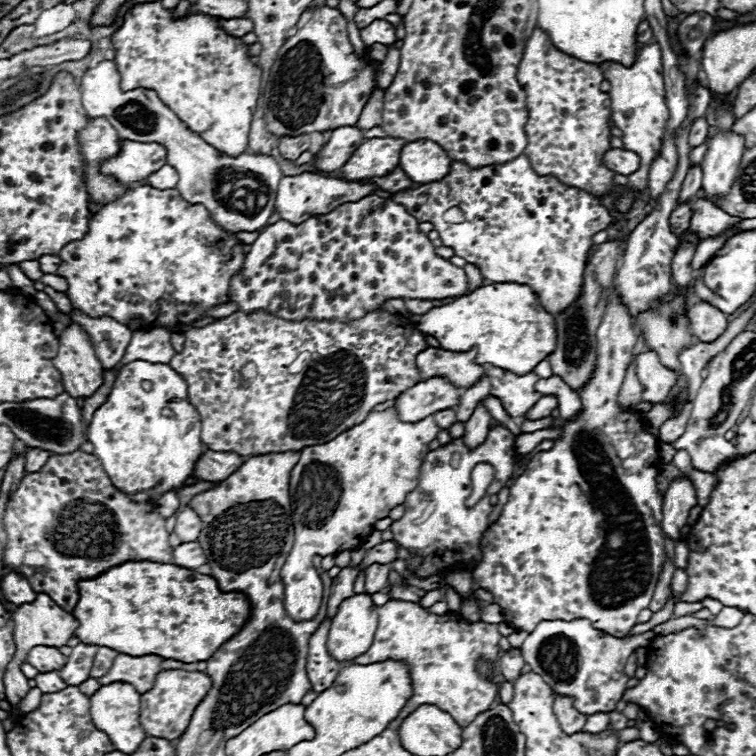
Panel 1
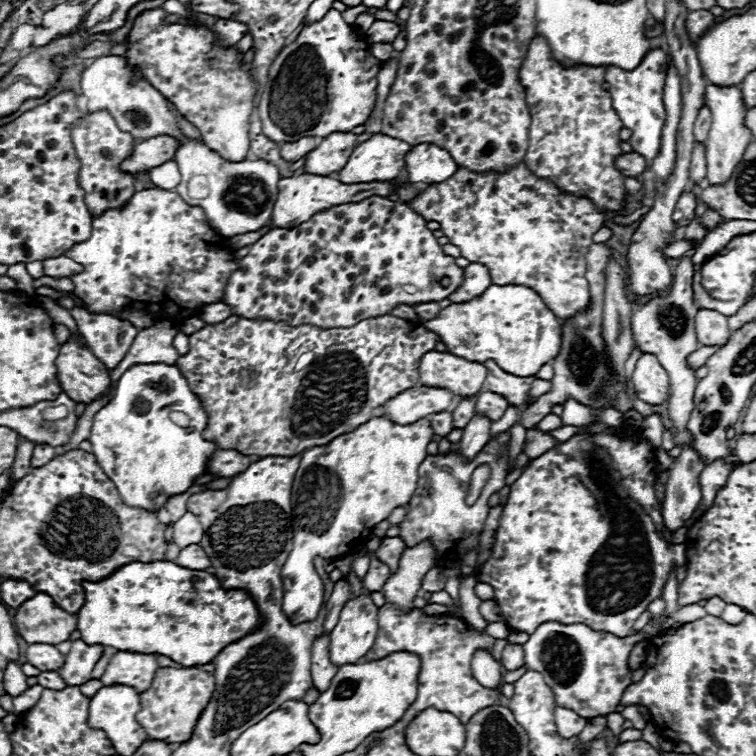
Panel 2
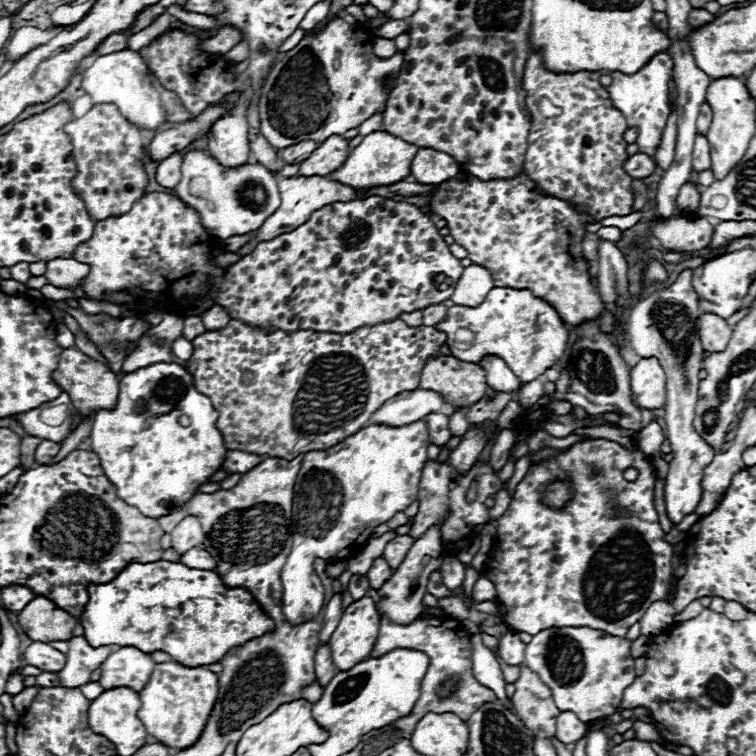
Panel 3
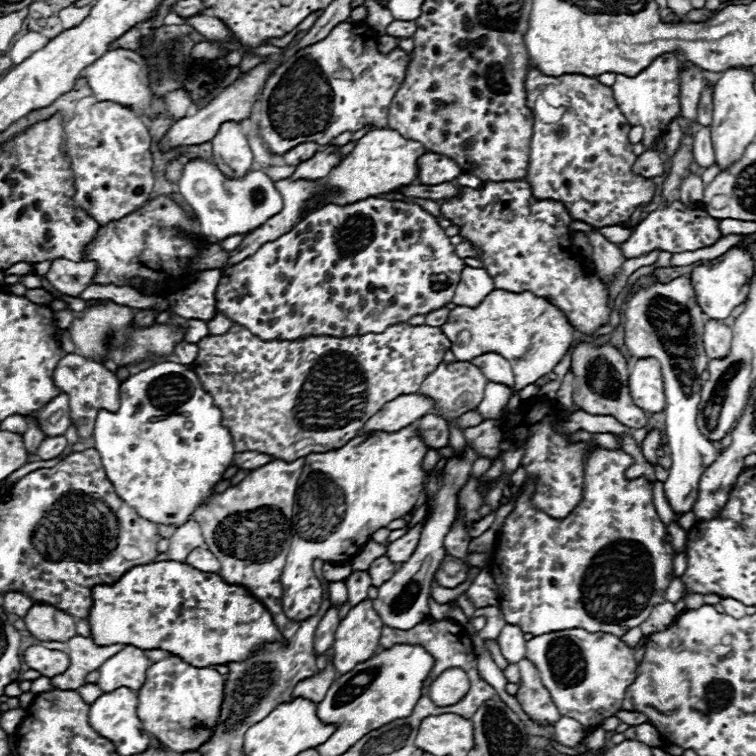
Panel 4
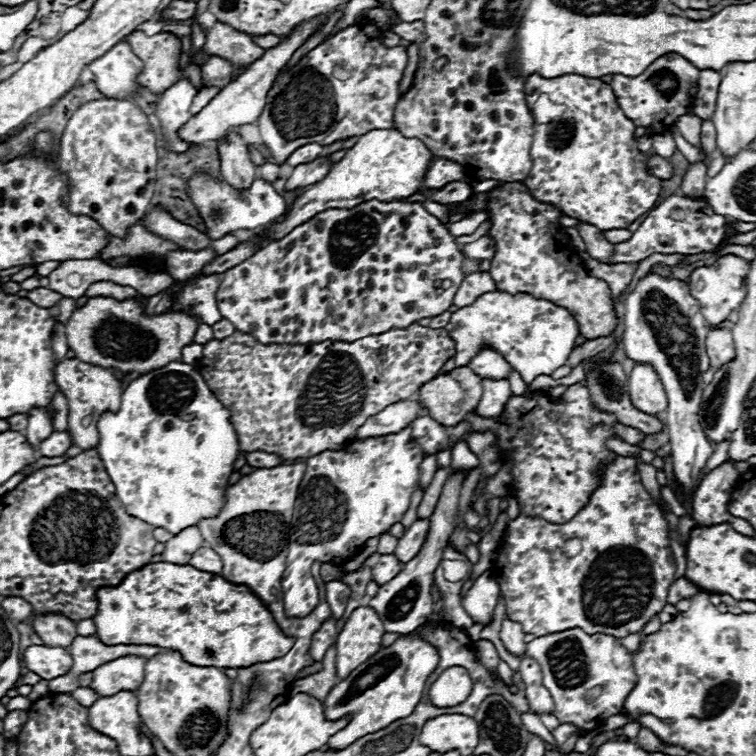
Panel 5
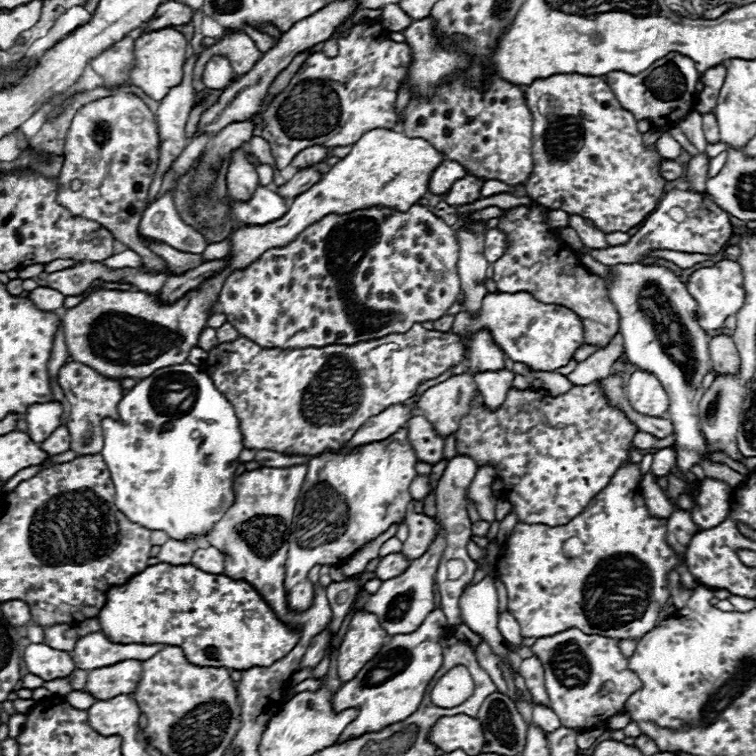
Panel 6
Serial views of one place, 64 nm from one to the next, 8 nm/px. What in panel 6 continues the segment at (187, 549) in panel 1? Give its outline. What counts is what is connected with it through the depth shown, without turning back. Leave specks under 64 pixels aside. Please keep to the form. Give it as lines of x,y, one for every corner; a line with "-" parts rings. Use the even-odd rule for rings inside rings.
214,546
198,548
192,556
192,566
200,568
204,572
210,572
210,574
222,574
224,572
224,554

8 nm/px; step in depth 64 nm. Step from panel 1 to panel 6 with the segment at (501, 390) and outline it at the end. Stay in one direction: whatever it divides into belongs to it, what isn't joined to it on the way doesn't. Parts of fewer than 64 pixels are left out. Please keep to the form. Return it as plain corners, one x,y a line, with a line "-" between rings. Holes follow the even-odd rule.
478,330
470,338
470,372
488,372
488,370
502,370
504,368
504,352
494,342
488,330

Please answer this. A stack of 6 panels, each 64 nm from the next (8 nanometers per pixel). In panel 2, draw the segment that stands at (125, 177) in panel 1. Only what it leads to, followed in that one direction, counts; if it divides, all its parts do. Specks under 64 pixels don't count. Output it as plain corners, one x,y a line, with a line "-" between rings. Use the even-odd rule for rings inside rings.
166,134
150,138
150,140
134,146
132,158
126,160
122,164
122,168
132,174
140,174
144,170
156,168
156,166
164,164
166,160
170,160
174,156
174,152
178,150
178,146
180,146
180,142
172,136
166,136

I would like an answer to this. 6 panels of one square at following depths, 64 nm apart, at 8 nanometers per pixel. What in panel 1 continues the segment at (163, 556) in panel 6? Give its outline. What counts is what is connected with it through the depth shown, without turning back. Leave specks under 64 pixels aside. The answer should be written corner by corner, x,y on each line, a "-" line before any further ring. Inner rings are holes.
184,508
178,518
176,518
176,534
180,538
180,542
194,542
198,540
202,530
202,520
198,518
198,514
192,508

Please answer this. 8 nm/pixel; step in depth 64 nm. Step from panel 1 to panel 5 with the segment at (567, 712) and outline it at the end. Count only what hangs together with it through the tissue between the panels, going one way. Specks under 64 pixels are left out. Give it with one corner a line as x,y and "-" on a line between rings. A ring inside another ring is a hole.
560,724
556,730
552,730
558,752
560,754
570,754
574,750
574,744
576,744
580,734
582,734
582,730
572,726
572,724

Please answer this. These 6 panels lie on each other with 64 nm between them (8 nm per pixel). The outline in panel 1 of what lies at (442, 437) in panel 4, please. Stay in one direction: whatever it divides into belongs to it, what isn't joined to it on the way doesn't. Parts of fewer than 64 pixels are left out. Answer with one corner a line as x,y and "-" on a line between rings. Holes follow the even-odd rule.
448,408
448,410
440,410
434,414
434,420
436,420
436,426
440,430
448,430
454,422
456,422
456,412
454,408

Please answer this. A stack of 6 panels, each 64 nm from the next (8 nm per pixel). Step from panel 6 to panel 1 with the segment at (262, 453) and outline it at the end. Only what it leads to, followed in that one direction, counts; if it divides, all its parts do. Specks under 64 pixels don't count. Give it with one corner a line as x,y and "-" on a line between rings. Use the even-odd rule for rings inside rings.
206,450
202,454
202,458
198,460
198,464
196,464
194,476
198,480
220,482
220,480
226,480
232,472
236,472
244,462
246,462
246,458
236,454
236,452

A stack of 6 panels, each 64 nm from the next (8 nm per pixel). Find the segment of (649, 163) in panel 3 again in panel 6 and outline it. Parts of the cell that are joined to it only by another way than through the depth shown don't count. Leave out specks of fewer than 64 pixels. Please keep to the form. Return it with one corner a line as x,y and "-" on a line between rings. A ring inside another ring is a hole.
666,160
666,162
662,164
660,174
662,174
666,180
676,180
676,178
680,178
680,176
684,174
684,168
682,168
676,160

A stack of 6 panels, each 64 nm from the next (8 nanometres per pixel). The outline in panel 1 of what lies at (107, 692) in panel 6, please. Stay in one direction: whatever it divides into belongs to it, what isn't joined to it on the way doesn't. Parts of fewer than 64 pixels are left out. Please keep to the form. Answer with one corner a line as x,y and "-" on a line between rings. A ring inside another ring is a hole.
118,654
114,658
108,674
98,678
98,682
100,684
126,682
126,684
132,684
140,694
144,694
154,686
156,674
162,670
160,662
162,662
162,658
156,654
146,654
146,656

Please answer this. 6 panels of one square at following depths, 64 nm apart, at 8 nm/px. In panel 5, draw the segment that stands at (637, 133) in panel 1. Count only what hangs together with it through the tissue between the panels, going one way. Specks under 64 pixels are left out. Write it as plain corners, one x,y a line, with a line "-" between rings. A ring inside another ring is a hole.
672,52
652,62
640,76
632,78
624,74
614,74
610,86
614,90
616,102
636,126
644,126
654,134
664,134
674,126
680,116
690,112
690,88
698,82
698,72
700,70
694,68
686,58

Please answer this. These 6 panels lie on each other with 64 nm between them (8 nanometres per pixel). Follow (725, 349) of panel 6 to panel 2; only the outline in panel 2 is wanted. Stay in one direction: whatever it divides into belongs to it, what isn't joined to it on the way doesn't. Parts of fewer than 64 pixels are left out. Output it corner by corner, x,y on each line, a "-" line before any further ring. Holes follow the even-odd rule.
700,308
696,314
696,336
704,346
724,346
730,338
726,318
714,310

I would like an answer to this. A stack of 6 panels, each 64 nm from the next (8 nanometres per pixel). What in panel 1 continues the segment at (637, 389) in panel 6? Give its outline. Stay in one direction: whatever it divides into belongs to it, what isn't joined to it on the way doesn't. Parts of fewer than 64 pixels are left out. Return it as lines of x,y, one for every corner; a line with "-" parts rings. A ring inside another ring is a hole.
648,350
636,358
636,378
642,384
642,400
658,404
664,402
676,384
676,374
660,364
656,352

